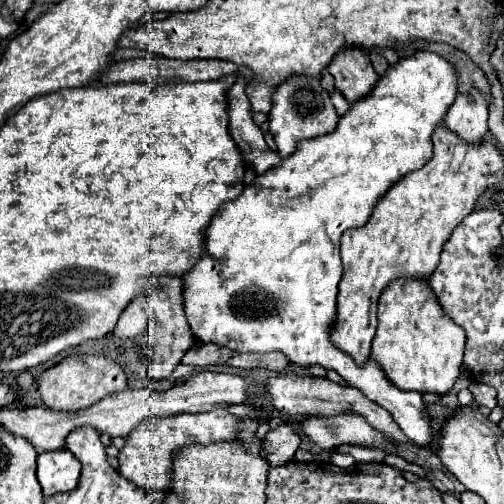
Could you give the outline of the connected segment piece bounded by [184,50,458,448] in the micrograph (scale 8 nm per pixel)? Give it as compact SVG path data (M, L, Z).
M420 50L410 60L390 66L376 88L350 106L336 130L322 138L298 142L296 152L276 168L256 176L238 200L216 212L208 232L206 248L198 264L184 276L184 310L190 330L200 342L220 344L234 352L272 352L280 350L292 364L320 364L336 370L348 384L360 388L370 400L386 408L400 424L402 432L416 448L428 448L434 438L428 406L418 392L402 392L386 382L382 368L368 360L356 366L328 340L330 324L336 314L336 294L342 276L340 236L344 230L364 226L378 198L402 176L422 168L432 156L432 132L446 118L458 96L458 70L440 54Z

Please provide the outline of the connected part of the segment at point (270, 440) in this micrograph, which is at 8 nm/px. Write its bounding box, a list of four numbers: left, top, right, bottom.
[262,424,300,466]

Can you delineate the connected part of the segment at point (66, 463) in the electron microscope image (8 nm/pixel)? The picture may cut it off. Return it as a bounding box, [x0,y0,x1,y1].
[38,450,80,496]

